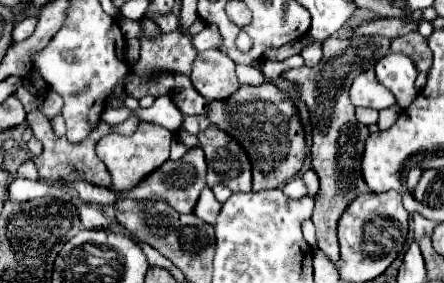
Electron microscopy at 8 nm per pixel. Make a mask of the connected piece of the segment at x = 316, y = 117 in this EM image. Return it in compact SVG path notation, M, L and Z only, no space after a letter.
M372 35L372 37L350 37L350 39L326 39L322 43L324 57L320 65L314 67L298 67L284 71L282 77L290 83L296 83L302 93L302 101L310 109L312 127L314 127L314 143L312 143L312 169L320 177L320 195L324 195L324 203L316 203L312 223L316 225L316 241L318 249L340 267L340 251L336 239L336 223L344 213L344 207L352 199L362 193L368 193L368 185L362 179L360 159L364 151L364 141L370 135L368 127L358 123L354 117L354 107L350 103L348 89L352 81L388 55L390 39Z

